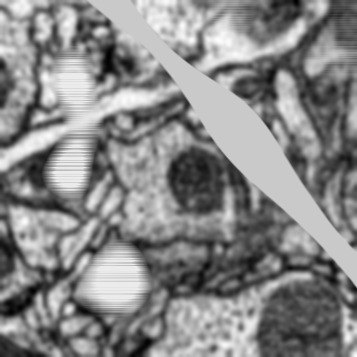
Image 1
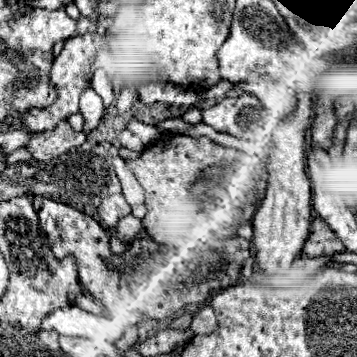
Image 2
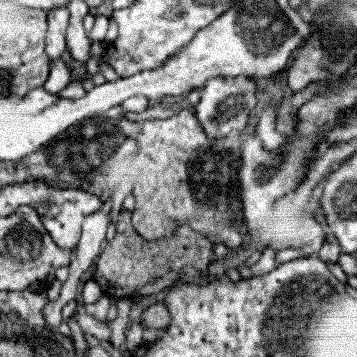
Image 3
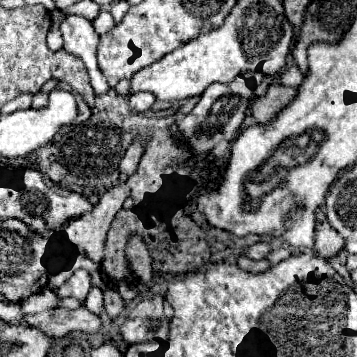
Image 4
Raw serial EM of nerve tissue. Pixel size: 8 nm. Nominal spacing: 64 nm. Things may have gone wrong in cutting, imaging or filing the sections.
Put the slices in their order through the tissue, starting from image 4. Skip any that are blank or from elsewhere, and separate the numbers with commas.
4, 3, 1, 2

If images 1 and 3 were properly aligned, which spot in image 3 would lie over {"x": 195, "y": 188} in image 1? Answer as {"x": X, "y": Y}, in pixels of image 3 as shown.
{"x": 204, "y": 182}

